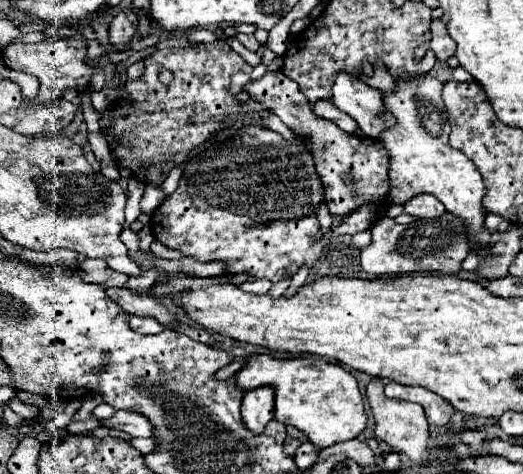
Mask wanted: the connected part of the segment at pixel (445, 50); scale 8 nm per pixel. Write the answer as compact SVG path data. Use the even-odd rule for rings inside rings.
M440 19L432 21L432 41L430 41L430 49L436 53L436 57L440 61L446 61L448 57L454 55L456 43L450 39L446 27L440 23Z

